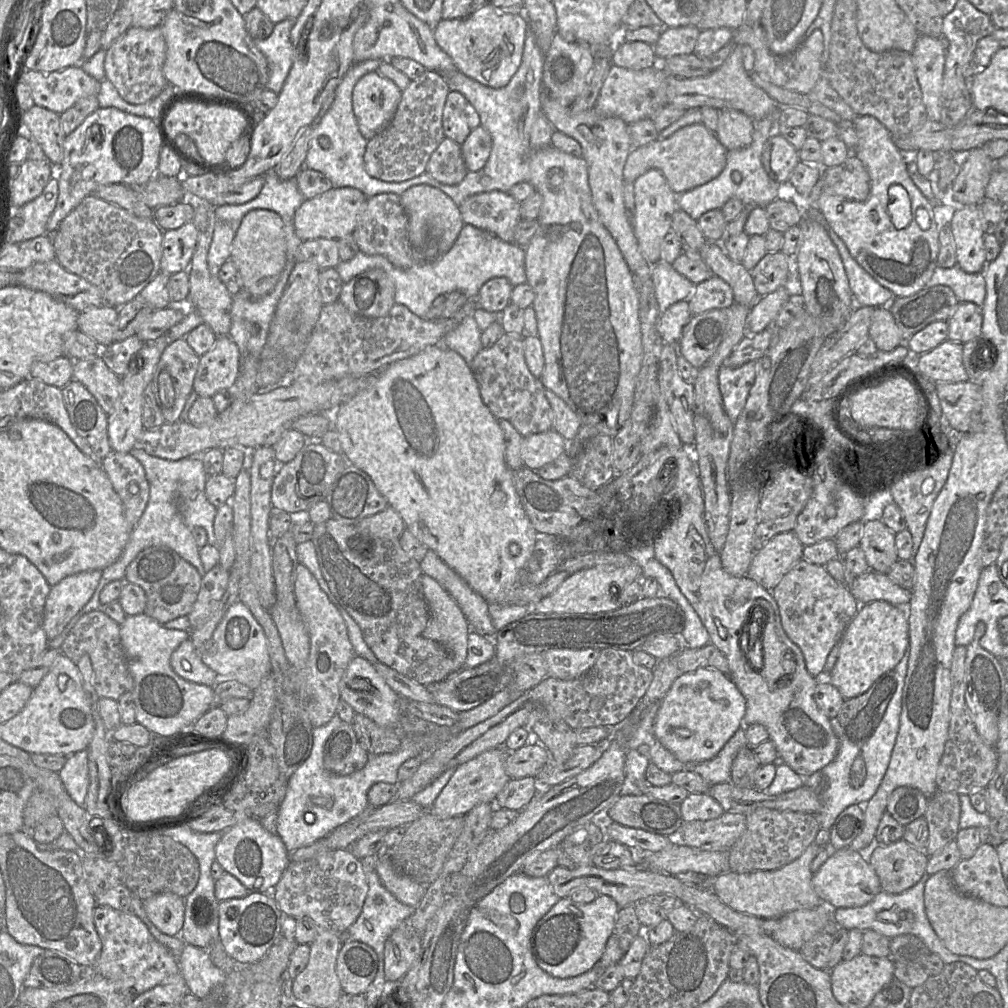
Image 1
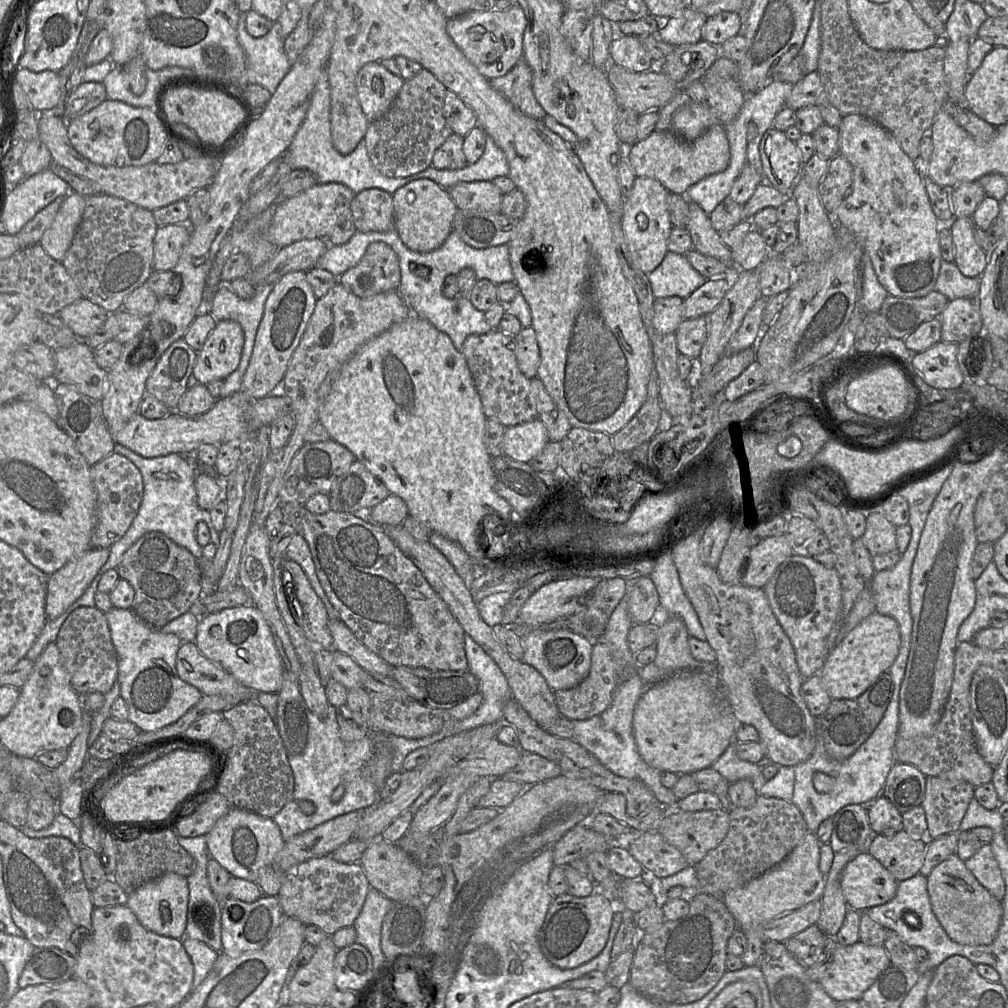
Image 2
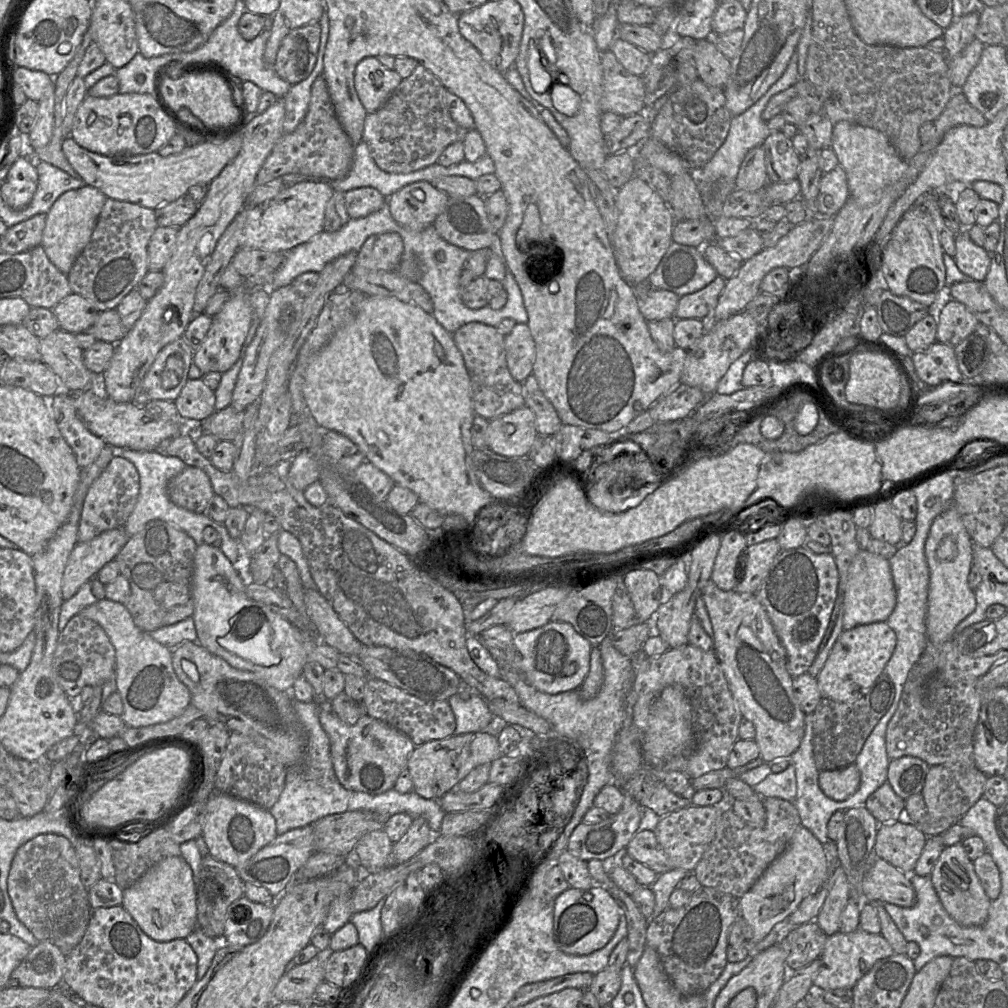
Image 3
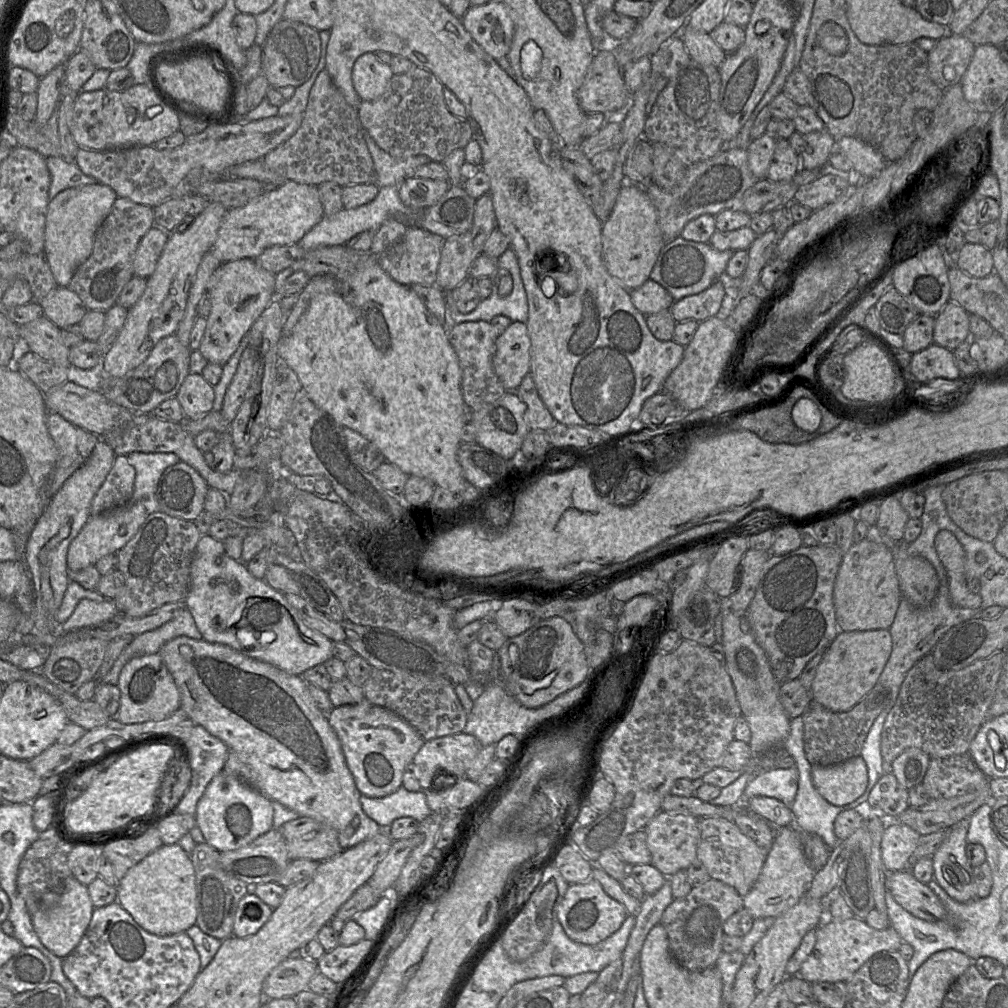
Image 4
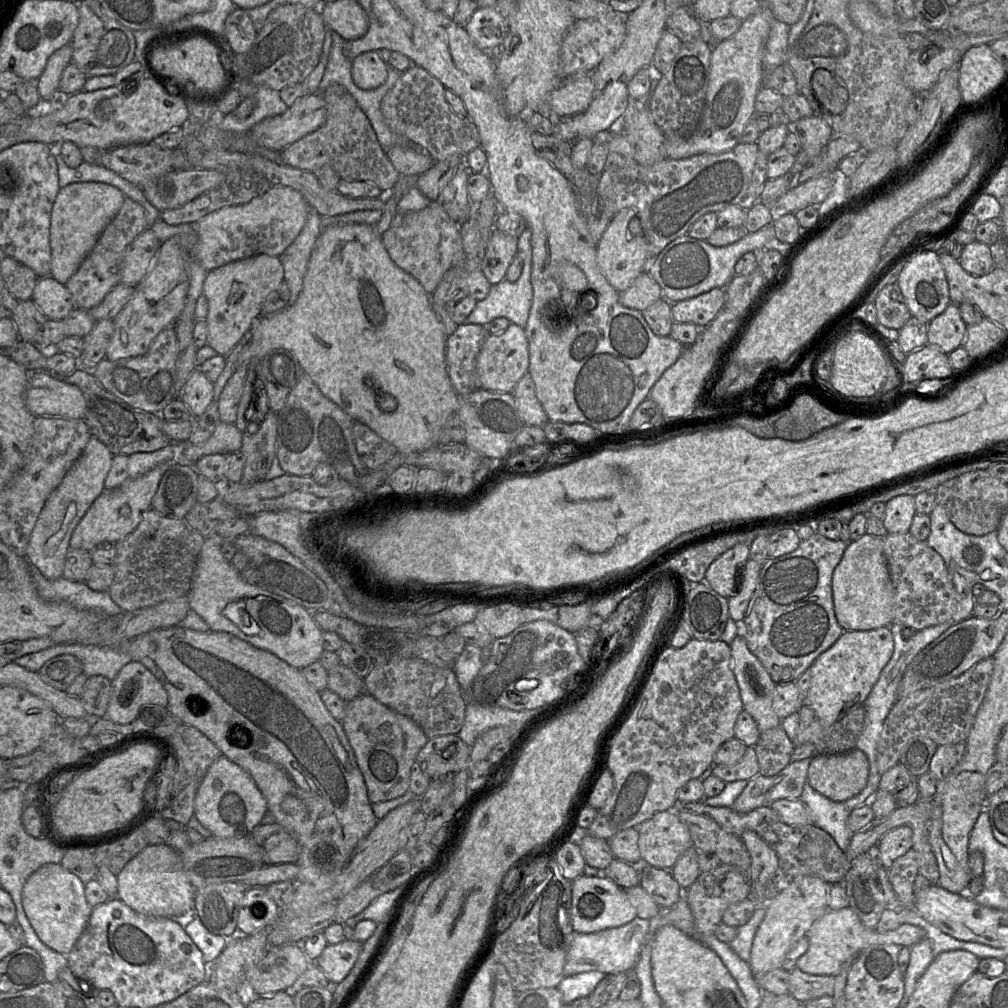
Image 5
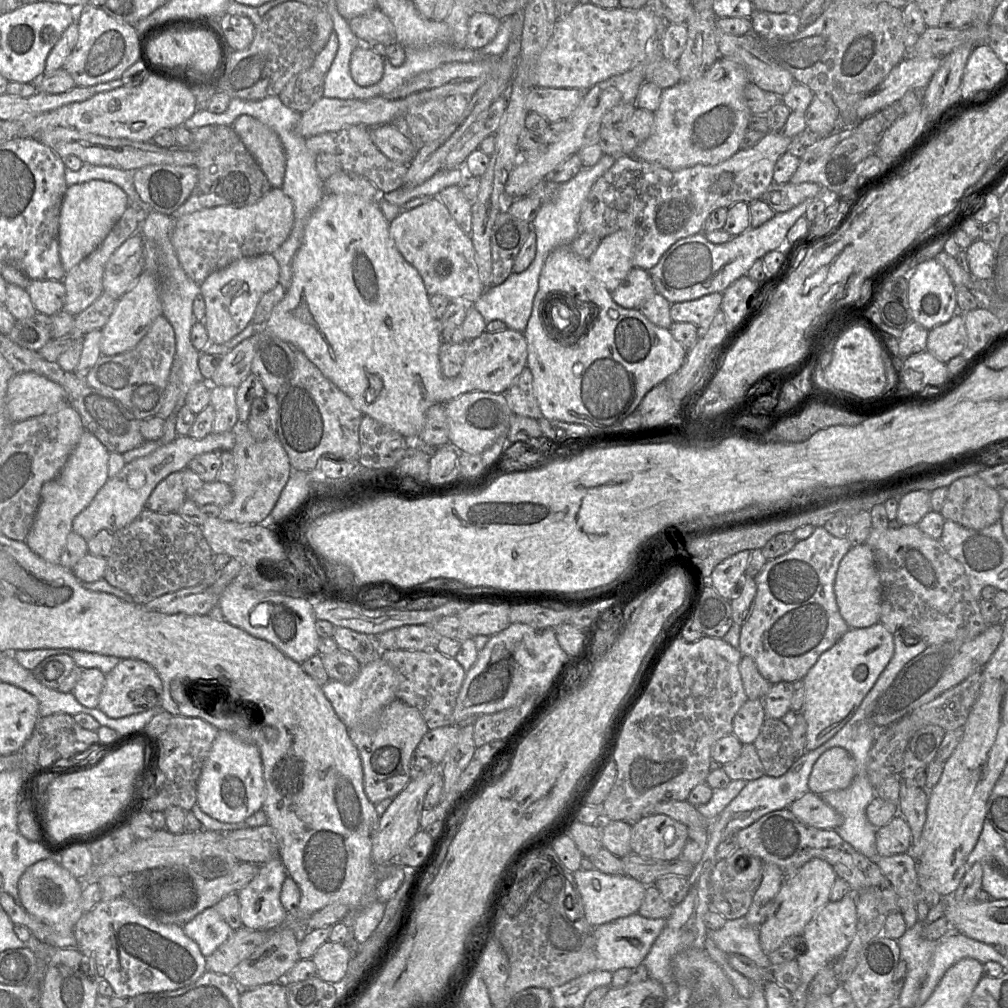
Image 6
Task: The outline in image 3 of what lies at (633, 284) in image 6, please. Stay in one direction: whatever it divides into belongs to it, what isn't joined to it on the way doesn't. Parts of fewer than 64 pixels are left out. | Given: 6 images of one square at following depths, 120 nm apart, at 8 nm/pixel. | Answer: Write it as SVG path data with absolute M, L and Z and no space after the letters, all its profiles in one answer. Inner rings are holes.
M647 288L639 295L639 309L647 322L674 317L679 296L675 293L656 288Z

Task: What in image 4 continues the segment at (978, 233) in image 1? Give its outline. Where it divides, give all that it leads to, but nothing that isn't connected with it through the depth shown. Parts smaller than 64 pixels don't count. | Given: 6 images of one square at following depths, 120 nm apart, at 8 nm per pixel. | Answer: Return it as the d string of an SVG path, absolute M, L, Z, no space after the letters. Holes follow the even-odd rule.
M966 242L957 253L957 267L976 278L984 278L994 272L992 250L982 243Z

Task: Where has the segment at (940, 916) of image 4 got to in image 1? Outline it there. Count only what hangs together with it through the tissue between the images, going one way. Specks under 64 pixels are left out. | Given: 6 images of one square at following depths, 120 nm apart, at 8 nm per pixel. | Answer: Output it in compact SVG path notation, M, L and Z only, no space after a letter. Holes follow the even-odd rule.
M848 847L836 850L813 874L811 883L821 901L837 909L864 906L882 891L879 878L870 863Z

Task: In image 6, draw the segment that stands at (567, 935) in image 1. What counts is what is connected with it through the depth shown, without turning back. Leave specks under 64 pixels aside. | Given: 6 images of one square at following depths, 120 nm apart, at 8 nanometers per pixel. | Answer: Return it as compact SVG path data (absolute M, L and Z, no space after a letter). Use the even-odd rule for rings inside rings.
M579 869L573 874L582 898L585 919L591 927L638 913L645 897L646 885L625 874L609 875L597 869Z

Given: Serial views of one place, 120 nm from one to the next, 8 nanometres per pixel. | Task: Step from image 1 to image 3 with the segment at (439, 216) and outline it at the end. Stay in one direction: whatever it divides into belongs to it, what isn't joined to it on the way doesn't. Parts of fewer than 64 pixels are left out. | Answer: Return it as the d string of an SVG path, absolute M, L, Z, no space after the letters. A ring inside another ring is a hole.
M417 181L394 192L387 198L392 218L411 231L422 231L433 225L443 211L449 196L430 182Z

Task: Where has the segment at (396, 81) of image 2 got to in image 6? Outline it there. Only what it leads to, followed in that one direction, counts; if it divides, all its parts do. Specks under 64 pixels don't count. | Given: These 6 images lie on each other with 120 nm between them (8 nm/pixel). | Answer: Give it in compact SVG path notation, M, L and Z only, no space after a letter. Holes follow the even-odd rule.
M360 44L354 49L350 58L349 69L353 81L361 87L376 84L383 76L383 61L384 57L366 45Z

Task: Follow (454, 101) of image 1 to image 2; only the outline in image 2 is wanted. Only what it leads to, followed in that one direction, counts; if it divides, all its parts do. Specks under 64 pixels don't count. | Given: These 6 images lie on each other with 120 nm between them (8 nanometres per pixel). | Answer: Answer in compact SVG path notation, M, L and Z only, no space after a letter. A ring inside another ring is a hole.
M448 89L446 90L444 99L443 115L452 133L463 138L474 127L478 126L478 120L474 111L453 91Z

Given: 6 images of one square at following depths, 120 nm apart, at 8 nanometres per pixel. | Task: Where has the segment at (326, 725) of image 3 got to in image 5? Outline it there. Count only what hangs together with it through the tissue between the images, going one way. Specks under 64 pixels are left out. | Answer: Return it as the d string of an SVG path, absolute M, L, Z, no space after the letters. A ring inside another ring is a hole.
M363 692L347 702L341 725L364 777L371 804L395 799L409 791L411 767L428 741L418 724Z

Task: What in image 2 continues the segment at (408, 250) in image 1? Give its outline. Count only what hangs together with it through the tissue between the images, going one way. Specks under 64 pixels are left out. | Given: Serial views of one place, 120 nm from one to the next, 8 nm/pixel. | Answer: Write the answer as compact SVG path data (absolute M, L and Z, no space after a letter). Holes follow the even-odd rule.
M370 188L356 193L349 210L356 231L367 233L395 230L392 195L386 191Z

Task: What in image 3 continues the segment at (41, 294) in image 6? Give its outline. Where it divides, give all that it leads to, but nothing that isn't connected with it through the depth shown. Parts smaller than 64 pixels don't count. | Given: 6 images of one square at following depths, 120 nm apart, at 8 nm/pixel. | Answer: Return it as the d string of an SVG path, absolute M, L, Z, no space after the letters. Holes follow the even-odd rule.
M71 292L53 308L59 329L77 334L93 326L99 311L86 298Z

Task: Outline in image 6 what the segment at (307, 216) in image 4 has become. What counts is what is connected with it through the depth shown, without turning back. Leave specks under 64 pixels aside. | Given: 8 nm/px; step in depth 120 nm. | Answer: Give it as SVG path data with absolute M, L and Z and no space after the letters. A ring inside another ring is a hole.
M272 187L251 205L207 208L186 214L174 224L171 242L178 260L187 276L201 284L211 273L238 259L273 253L293 228L293 203L281 188Z

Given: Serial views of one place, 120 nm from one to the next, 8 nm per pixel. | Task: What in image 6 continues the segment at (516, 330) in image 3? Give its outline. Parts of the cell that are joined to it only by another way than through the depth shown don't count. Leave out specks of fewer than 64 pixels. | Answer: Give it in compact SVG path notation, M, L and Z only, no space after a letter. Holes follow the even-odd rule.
M508 328L497 332L484 331L474 340L467 342L462 369L456 377L444 378L439 403L448 403L471 391L504 393L526 366L527 343L521 332Z

